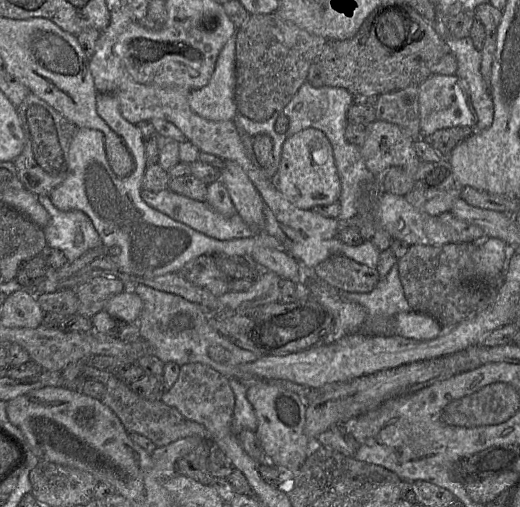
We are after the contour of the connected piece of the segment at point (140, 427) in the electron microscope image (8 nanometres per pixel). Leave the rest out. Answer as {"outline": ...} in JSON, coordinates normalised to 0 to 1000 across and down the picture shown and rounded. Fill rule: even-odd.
{"outline":[[[221,742],[204,757],[194,793],[221,815],[246,854],[269,856],[292,870],[300,882],[319,880],[342,866],[367,860],[402,868],[402,854],[390,838],[358,826],[338,805],[310,791],[288,791],[269,783],[248,759]]]}

